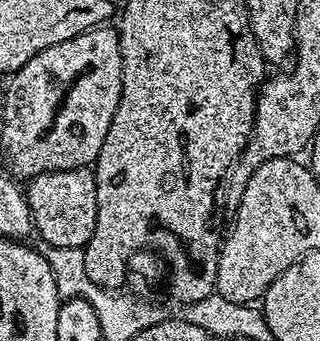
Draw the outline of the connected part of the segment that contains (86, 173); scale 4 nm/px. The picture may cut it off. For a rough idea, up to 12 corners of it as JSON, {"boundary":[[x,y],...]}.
{"boundary":[[91,167],[37,175],[25,194],[47,247],[84,247],[97,225]]}

